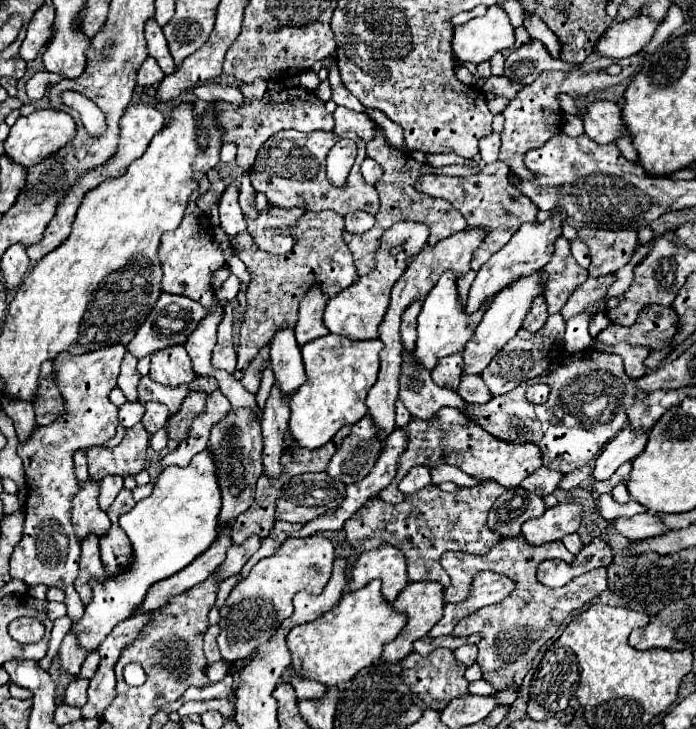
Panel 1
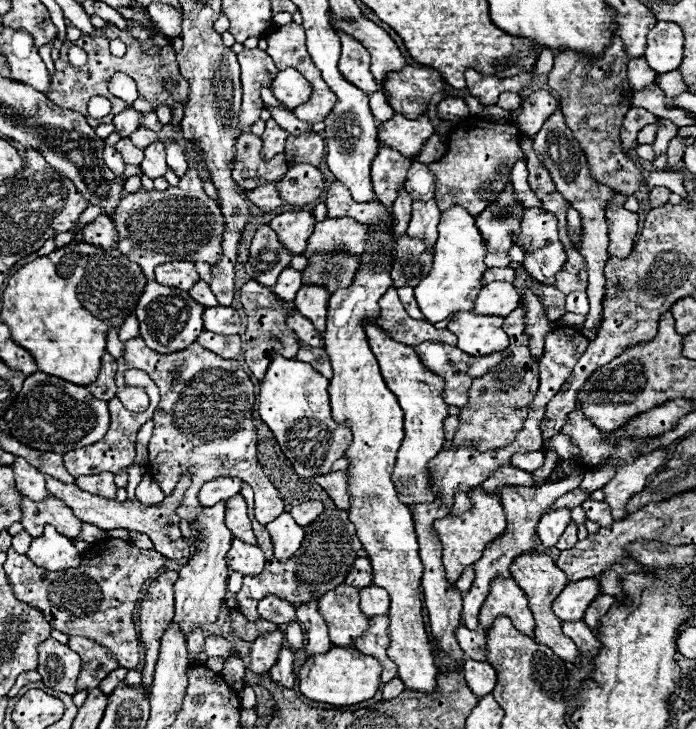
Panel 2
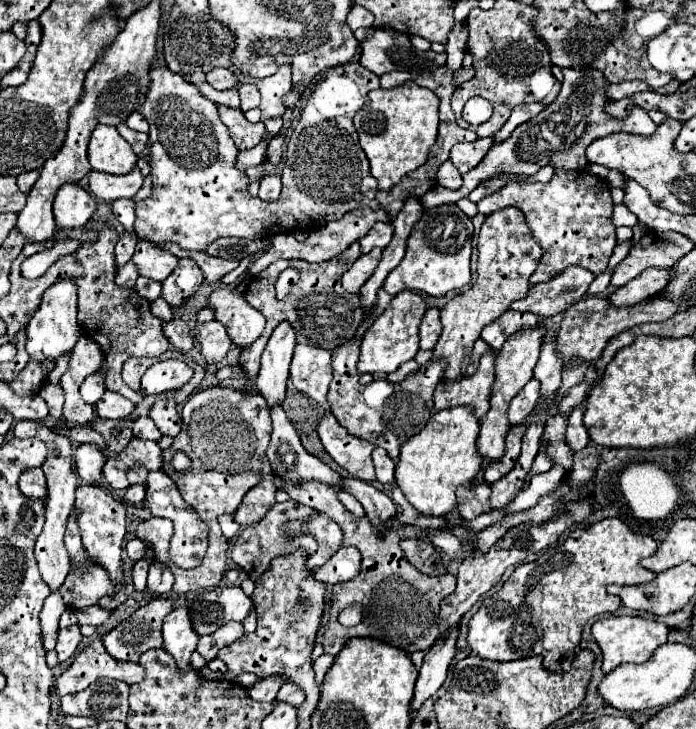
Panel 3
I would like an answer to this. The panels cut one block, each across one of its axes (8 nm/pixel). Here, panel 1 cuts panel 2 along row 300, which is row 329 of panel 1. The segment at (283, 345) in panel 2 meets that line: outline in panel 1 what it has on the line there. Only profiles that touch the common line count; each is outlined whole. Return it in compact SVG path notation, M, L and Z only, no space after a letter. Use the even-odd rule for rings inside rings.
M332 210L324 212L306 212L292 226L286 228L286 234L296 238L294 248L282 258L268 252L260 252L254 244L252 234L242 232L232 238L230 244L238 250L238 258L246 264L250 272L250 282L246 286L248 310L240 328L238 344L238 366L234 378L240 380L248 364L256 358L256 352L266 346L272 336L282 328L294 328L298 322L298 304L308 294L314 284L320 284L320 290L326 298L334 298L336 292L342 292L356 280L356 268L352 254L342 238L344 218Z

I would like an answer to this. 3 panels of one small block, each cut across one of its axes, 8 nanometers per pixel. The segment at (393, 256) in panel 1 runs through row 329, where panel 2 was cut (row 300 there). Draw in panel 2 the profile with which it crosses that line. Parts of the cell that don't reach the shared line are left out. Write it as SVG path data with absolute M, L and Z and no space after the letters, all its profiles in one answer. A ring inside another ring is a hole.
M334 180L326 196L328 218L354 218L360 224L372 228L368 248L360 254L360 268L348 288L338 288L330 294L328 316L326 316L326 352L330 356L334 378L330 380L330 406L332 416L338 422L346 422L352 430L352 444L346 450L350 458L350 496L352 504L348 508L350 520L356 526L356 536L364 544L368 558L372 560L374 586L386 588L390 594L390 648L388 656L398 664L398 676L408 690L434 694L438 666L434 664L432 646L424 630L420 582L422 582L422 562L418 556L418 542L414 532L412 510L396 498L392 470L396 464L396 452L404 438L402 428L402 408L396 396L386 386L378 362L368 346L368 336L364 332L364 322L378 322L380 306L378 300L392 288L390 268L392 256L396 256L396 236L392 236L392 212L382 208L378 200L368 204L352 202L344 198L344 188Z

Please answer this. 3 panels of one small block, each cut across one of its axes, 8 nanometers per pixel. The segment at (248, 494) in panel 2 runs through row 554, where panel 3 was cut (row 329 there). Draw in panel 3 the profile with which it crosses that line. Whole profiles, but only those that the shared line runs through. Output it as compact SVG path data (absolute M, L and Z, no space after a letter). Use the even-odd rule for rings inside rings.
M350 244L346 248L346 252L340 252L340 256L334 256L328 262L322 264L310 264L310 262L302 262L302 260L280 260L274 266L268 266L266 270L262 270L260 274L256 274L246 292L244 292L244 300L258 308L264 316L266 316L266 328L262 332L262 336L240 354L240 366L246 372L246 384L244 384L244 392L252 392L254 380L258 376L258 366L260 366L260 356L266 348L272 330L280 324L280 322L288 322L292 324L294 330L298 330L298 342L300 344L312 344L318 348L326 348L326 350L334 350L336 346L352 340L356 336L356 330L362 322L362 306L360 306L360 298L354 294L344 292L340 278L342 274L350 268L350 264L360 256L360 246L358 244ZM286 268L296 268L300 272L300 280L296 284L296 288L292 288L292 292L284 298L284 300L276 300L274 294L274 284L280 276L282 270Z

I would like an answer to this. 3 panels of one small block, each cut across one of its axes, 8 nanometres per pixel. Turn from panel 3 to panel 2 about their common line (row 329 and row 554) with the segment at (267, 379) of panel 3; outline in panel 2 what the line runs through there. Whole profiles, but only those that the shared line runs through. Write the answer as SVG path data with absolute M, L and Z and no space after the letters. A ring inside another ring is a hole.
M282 512L276 520L266 524L266 530L272 536L272 544L274 544L274 554L278 560L286 560L290 558L302 544L304 540L304 528L300 528L290 512Z

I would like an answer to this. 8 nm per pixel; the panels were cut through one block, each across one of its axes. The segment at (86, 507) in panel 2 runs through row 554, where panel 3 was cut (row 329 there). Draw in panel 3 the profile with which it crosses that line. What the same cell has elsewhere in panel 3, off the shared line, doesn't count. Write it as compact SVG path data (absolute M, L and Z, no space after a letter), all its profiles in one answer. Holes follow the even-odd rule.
M170 320L164 324L164 334L170 340L170 344L182 352L188 352L194 348L194 338L188 330L188 324L184 320Z

